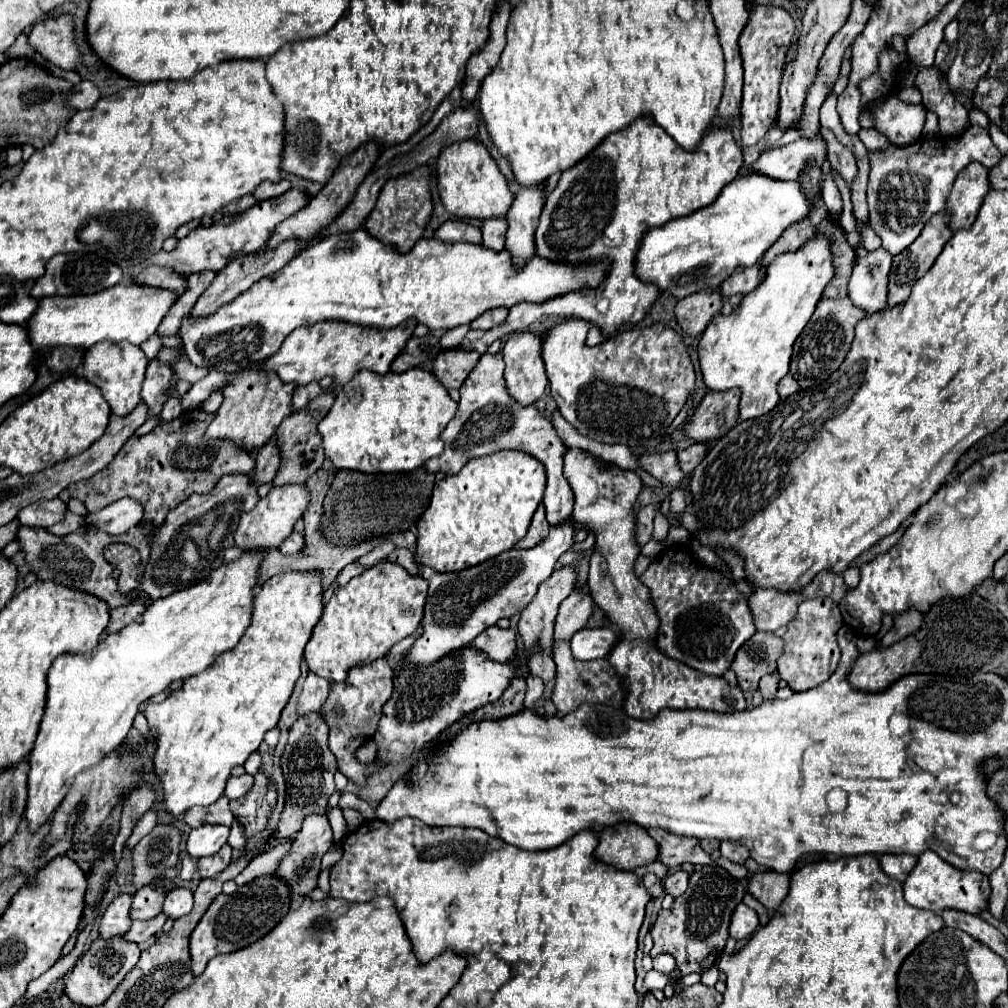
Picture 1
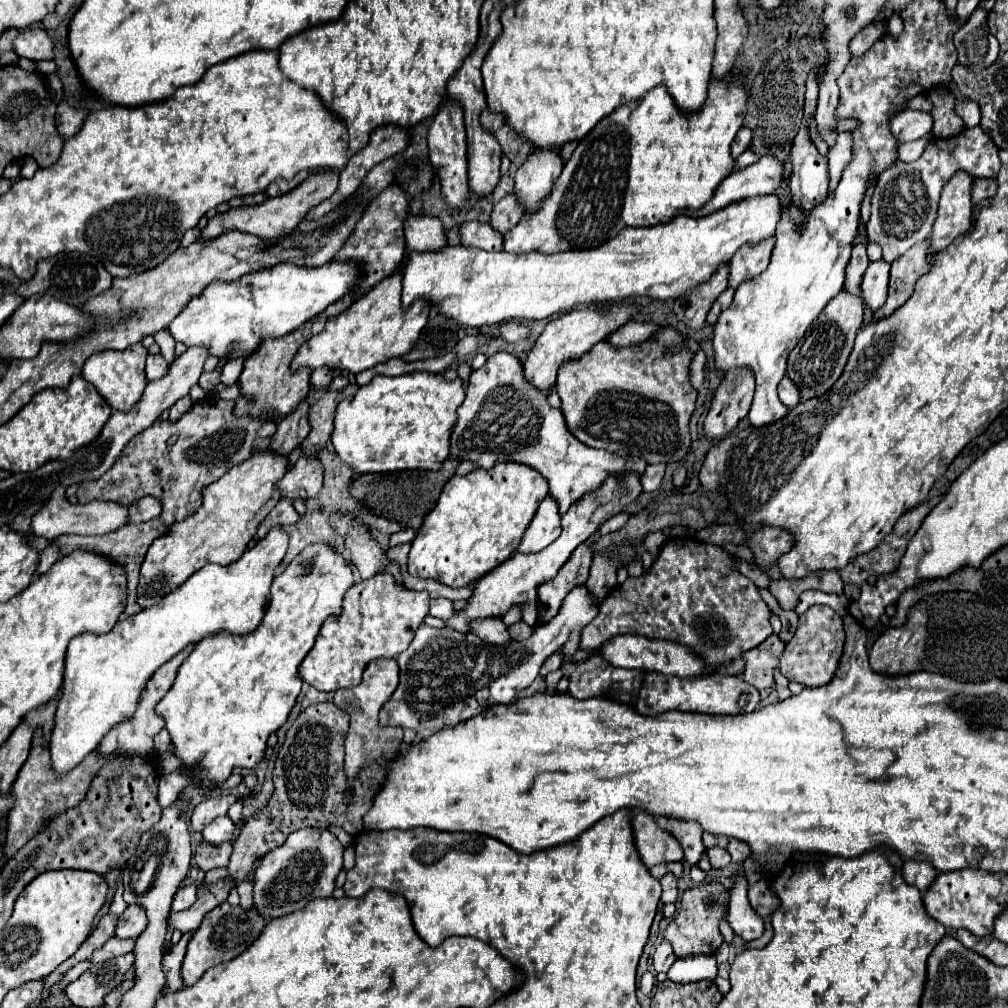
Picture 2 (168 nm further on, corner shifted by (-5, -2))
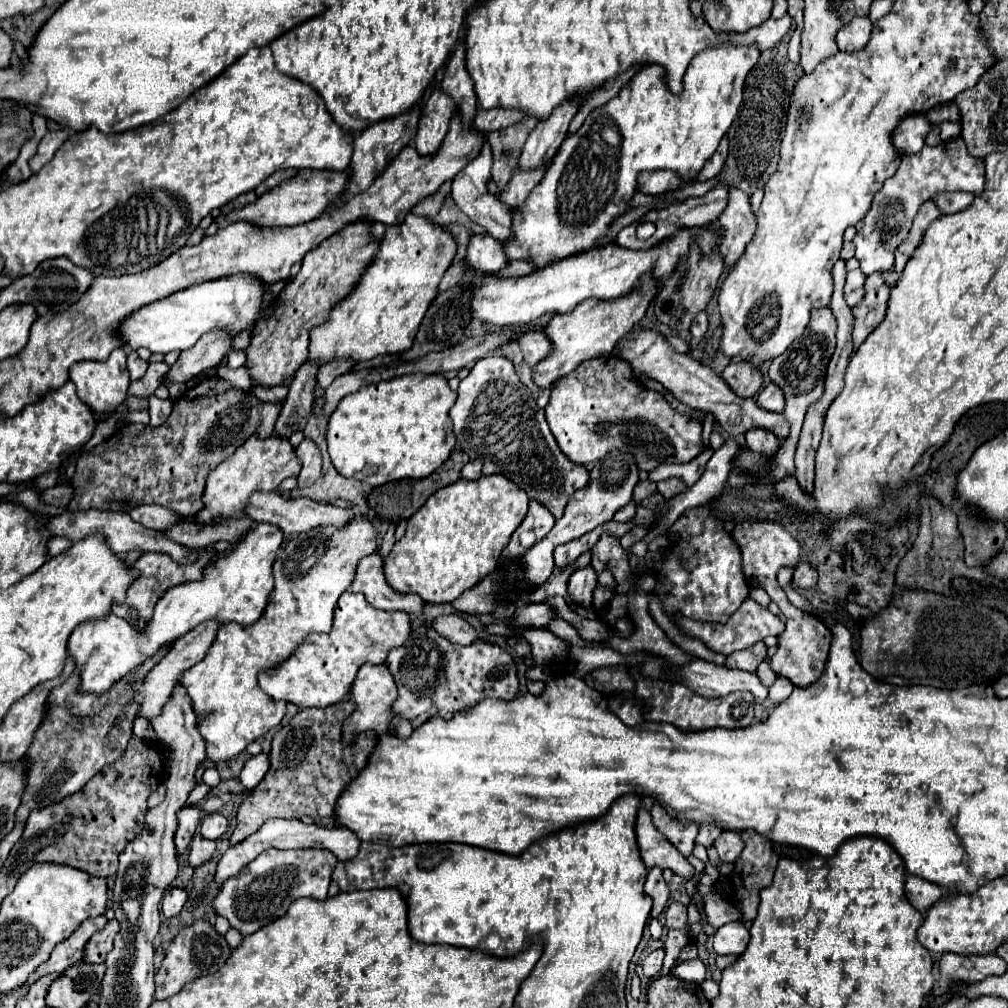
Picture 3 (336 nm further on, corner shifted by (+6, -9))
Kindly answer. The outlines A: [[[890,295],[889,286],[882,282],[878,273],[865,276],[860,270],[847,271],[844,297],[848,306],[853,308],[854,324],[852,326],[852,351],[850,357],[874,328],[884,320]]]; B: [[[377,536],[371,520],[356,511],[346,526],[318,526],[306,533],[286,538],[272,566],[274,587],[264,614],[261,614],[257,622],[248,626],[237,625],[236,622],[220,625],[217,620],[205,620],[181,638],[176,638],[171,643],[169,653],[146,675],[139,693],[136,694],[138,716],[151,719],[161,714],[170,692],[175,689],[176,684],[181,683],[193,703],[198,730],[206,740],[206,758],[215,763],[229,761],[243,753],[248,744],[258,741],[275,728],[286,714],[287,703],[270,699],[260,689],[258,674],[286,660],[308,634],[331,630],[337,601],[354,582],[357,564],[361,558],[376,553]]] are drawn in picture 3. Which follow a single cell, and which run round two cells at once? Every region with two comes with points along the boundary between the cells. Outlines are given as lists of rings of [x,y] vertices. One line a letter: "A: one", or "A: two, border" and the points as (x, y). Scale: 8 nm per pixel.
A: two, border (866, 277), (864, 279), (861, 300), (853, 308)
B: two, border (220, 625), (205, 656), (191, 665), (180, 676), (179, 682)

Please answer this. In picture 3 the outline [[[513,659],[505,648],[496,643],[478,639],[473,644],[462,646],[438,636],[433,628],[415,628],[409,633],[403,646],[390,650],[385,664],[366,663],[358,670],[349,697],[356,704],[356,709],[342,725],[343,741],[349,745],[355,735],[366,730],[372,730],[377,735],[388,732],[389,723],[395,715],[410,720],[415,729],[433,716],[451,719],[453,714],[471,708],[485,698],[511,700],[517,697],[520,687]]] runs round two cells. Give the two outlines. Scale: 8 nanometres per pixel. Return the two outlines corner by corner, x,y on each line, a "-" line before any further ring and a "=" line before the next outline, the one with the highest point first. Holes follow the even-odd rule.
425,626
415,628
409,633
409,638
405,640
403,646
390,650
385,661
398,690
398,698
392,707
393,713
410,720
415,729
433,716
439,715
441,718
451,719
453,714
471,708
476,702
485,698
511,700
517,697
520,687
513,659
505,648
496,643
478,639
473,644
462,646
438,636
433,628
=
366,663
358,670
356,681
350,691
350,701
356,704
356,709
342,725
343,741
349,745
354,736
366,730
372,730
377,735
388,732
389,723
395,717
393,704
398,698
398,690
393,675
386,664

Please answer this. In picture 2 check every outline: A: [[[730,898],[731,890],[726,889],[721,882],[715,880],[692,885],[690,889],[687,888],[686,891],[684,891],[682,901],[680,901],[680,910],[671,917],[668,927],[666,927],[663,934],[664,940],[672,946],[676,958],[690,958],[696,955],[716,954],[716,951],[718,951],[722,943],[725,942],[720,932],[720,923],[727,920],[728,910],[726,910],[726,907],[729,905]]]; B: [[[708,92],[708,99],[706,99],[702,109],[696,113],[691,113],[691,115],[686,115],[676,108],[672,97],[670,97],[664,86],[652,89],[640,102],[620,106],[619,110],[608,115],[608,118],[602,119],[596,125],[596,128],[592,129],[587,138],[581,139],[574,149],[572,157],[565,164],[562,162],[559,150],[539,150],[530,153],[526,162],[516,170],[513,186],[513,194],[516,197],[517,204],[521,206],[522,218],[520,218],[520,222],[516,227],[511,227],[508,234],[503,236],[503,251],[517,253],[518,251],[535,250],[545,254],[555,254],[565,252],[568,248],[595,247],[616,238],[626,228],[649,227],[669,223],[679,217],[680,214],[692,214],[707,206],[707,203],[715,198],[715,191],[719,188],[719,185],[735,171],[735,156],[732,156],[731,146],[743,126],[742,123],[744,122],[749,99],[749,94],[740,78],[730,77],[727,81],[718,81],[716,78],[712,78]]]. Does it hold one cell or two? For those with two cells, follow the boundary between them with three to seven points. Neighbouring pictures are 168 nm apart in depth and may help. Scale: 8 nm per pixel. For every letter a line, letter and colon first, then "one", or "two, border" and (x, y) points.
A: one
B: two, border (563, 164), (551, 193), (542, 202), (538, 212), (531, 216), (522, 217)

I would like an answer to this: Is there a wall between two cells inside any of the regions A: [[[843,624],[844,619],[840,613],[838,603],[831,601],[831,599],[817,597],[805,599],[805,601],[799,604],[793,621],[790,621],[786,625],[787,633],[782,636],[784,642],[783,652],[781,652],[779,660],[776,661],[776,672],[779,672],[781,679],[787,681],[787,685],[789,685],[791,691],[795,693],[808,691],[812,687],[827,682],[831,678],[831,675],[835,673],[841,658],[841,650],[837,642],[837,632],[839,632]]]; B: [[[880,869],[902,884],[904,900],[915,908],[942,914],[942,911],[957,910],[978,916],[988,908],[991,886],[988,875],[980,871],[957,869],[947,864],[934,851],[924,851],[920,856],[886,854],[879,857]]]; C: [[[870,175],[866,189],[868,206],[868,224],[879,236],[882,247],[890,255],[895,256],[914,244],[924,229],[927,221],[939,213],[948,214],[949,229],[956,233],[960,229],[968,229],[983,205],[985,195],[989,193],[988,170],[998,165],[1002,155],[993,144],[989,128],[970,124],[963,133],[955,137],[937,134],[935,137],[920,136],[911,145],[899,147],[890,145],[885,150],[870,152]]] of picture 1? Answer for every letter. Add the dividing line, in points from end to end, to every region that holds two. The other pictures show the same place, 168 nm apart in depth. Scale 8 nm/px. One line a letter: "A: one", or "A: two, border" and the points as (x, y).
A: one
B: two, border (918, 856), (916, 863), (902, 884)
C: two, border (988, 169), (977, 161), (967, 164), (951, 184), (946, 197), (944, 211)

